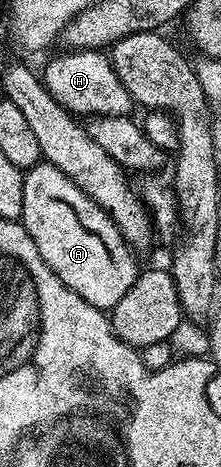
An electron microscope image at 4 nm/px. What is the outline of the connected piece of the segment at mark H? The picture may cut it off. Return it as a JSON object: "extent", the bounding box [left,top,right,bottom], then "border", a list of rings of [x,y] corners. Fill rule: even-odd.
{"extent":[41,50,133,116],"border":[[[67,50],[56,58],[51,58],[47,62],[47,67],[41,70],[43,85],[47,91],[62,104],[64,109],[70,111],[75,116],[121,116],[130,115],[133,103],[125,84],[117,76],[117,72],[111,67],[110,57],[103,50]]]}

